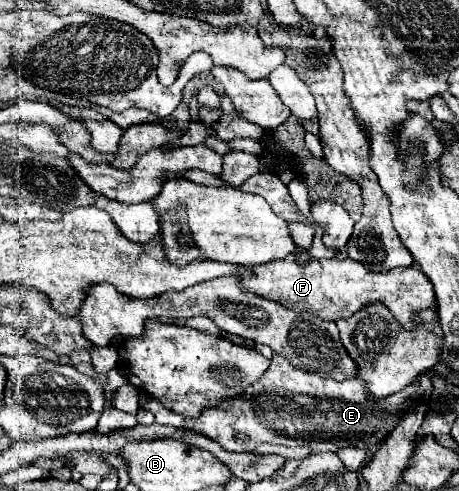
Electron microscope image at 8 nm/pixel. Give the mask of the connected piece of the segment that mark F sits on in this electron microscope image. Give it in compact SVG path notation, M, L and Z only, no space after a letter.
M290 255L260 267L256 265L254 277L240 277L240 281L246 285L246 289L252 289L252 293L258 293L260 297L282 301L282 305L290 305L290 309L296 313L318 313L320 317L328 317L328 321L350 317L350 313L356 313L362 309L362 305L368 305L368 301L382 301L402 323L402 327L414 329L414 313L420 313L422 309L436 309L432 283L416 267L374 273L354 259L312 259L306 263L306 267L302 267L298 265L296 255Z

